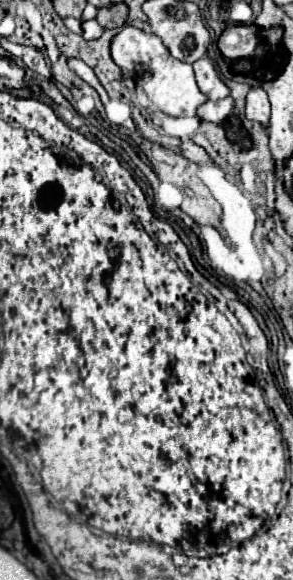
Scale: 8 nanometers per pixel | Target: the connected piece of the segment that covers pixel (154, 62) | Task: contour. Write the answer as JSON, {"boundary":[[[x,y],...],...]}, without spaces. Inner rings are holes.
{"boundary":[[[125,25],[111,43],[111,57],[119,67],[129,71],[129,75],[145,91],[149,101],[169,117],[195,117],[197,107],[207,101],[207,95],[203,95],[195,83],[193,67],[189,63],[173,59],[173,55],[157,35],[147,35],[133,25]]]}

